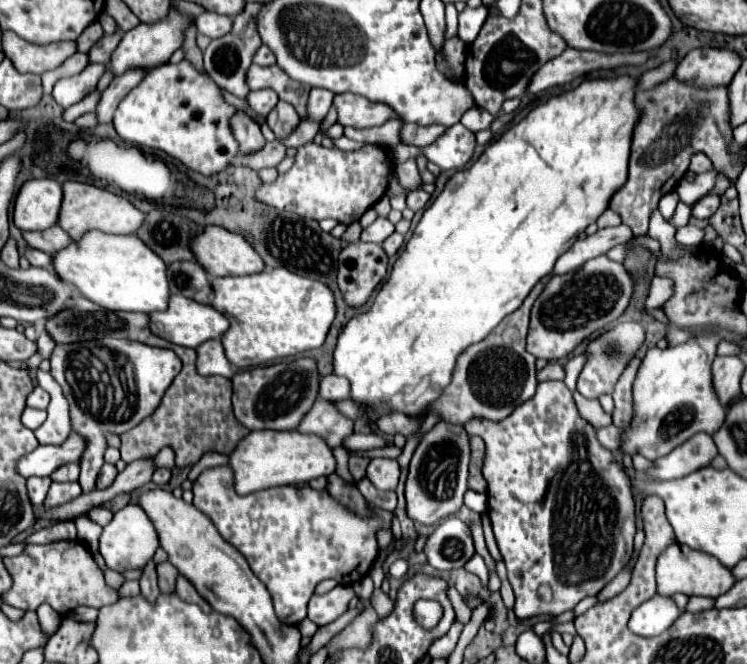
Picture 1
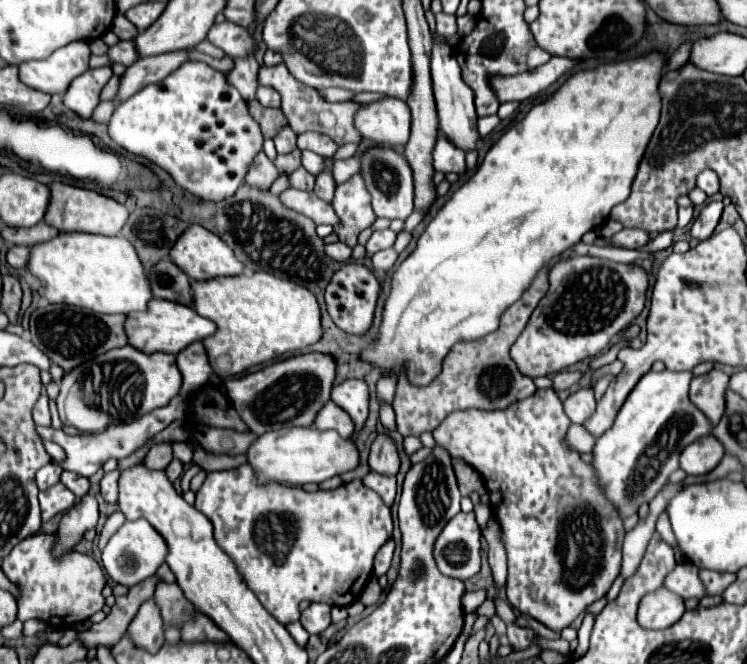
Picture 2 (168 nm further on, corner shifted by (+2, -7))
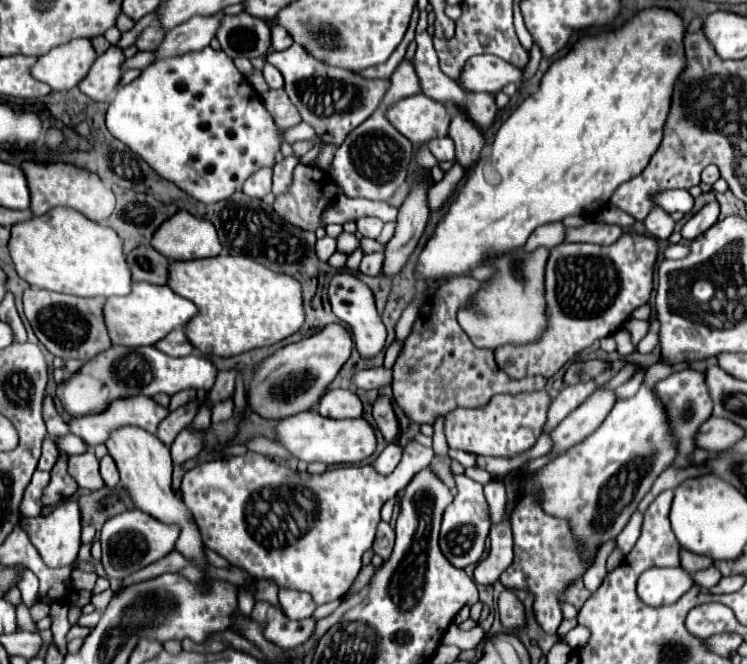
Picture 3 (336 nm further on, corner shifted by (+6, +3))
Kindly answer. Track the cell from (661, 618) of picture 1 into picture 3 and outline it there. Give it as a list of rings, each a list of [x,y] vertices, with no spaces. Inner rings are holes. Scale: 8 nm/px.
[[[681,566],[675,568],[649,568],[639,576],[637,594],[649,606],[663,606],[677,602],[693,586],[691,574]]]

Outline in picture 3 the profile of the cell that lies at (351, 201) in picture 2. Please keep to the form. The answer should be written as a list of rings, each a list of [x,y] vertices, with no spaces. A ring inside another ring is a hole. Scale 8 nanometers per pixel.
[[[343,232],[343,234],[337,238],[337,252],[349,256],[349,254],[353,254],[357,248],[359,248],[359,240],[357,240],[353,234]]]

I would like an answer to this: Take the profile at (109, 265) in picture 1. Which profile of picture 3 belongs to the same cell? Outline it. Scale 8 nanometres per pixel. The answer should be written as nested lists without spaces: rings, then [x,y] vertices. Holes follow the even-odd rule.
[[[53,208],[43,216],[11,226],[9,254],[17,274],[31,286],[73,296],[125,296],[131,290],[131,274],[117,232],[85,218],[73,208]]]

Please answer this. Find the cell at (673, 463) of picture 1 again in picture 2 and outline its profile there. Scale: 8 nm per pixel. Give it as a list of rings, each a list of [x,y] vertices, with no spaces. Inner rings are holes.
[[[705,436],[701,440],[695,440],[681,452],[679,468],[691,476],[703,476],[721,462],[723,454],[725,450],[721,448],[719,440],[715,436]]]

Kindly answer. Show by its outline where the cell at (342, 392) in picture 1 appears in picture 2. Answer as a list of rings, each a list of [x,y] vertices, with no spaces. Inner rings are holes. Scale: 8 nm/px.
[[[345,380],[331,390],[331,402],[343,408],[351,420],[355,422],[355,432],[351,436],[357,442],[357,436],[367,420],[367,406],[369,406],[369,390],[363,380]]]

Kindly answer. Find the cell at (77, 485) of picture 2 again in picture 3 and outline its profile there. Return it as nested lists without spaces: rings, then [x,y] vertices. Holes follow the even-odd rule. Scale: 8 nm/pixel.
[[[93,450],[79,454],[79,456],[71,456],[69,458],[69,474],[77,480],[77,484],[81,488],[99,490],[105,486],[101,474],[99,474],[99,460],[93,454]]]

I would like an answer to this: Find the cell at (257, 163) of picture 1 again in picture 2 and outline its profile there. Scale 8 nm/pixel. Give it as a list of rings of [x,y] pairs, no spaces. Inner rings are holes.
[[[293,150],[289,154],[277,154],[273,164],[277,166],[279,174],[291,174],[295,168],[301,166],[301,150]]]

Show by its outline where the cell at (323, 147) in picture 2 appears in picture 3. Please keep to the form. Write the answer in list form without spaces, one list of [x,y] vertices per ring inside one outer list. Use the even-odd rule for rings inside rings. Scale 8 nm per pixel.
[[[211,46],[199,52],[159,58],[139,78],[117,88],[107,110],[107,128],[135,154],[145,158],[161,178],[173,182],[203,204],[215,204],[241,190],[243,182],[259,168],[273,168],[275,154],[283,142],[295,144],[315,138],[315,130],[305,122],[281,130],[263,108],[259,94],[255,90],[239,90],[241,84],[245,84],[245,76],[235,68],[233,60],[223,50],[213,50]]]

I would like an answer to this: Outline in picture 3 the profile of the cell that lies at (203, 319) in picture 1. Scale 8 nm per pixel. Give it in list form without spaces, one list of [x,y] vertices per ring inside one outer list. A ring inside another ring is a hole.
[[[133,282],[127,296],[107,298],[103,306],[103,318],[109,330],[111,344],[115,346],[151,346],[165,338],[177,326],[185,326],[197,314],[197,306],[187,298],[175,294],[167,286],[153,286],[149,282]]]

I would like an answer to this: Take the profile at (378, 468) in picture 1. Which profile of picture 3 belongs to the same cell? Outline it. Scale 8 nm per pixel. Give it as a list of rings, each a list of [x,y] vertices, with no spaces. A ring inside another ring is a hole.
[[[377,396],[373,404],[373,418],[377,424],[377,430],[385,436],[387,442],[395,442],[397,436],[397,416],[393,412],[393,404],[389,396]]]

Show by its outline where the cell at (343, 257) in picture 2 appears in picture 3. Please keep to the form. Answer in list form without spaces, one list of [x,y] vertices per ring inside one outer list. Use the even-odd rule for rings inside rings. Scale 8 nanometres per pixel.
[[[325,236],[325,238],[317,240],[317,244],[315,244],[315,254],[317,254],[323,262],[327,262],[333,252],[335,252],[335,238]]]

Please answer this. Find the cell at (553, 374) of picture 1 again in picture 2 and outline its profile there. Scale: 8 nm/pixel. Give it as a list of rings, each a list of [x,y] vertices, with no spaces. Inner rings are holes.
[[[563,370],[563,372],[557,372],[553,376],[553,388],[555,390],[567,390],[571,388],[573,384],[577,384],[581,380],[581,372],[569,372],[569,370]]]

